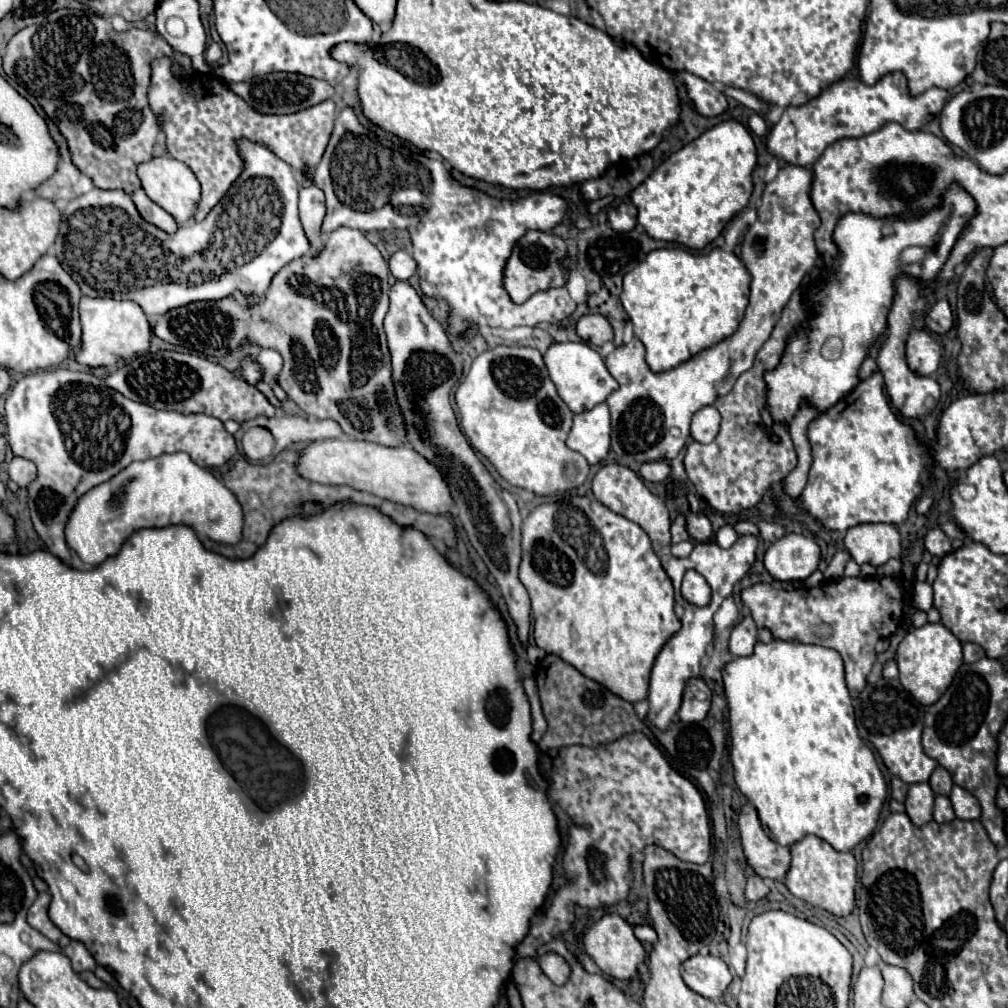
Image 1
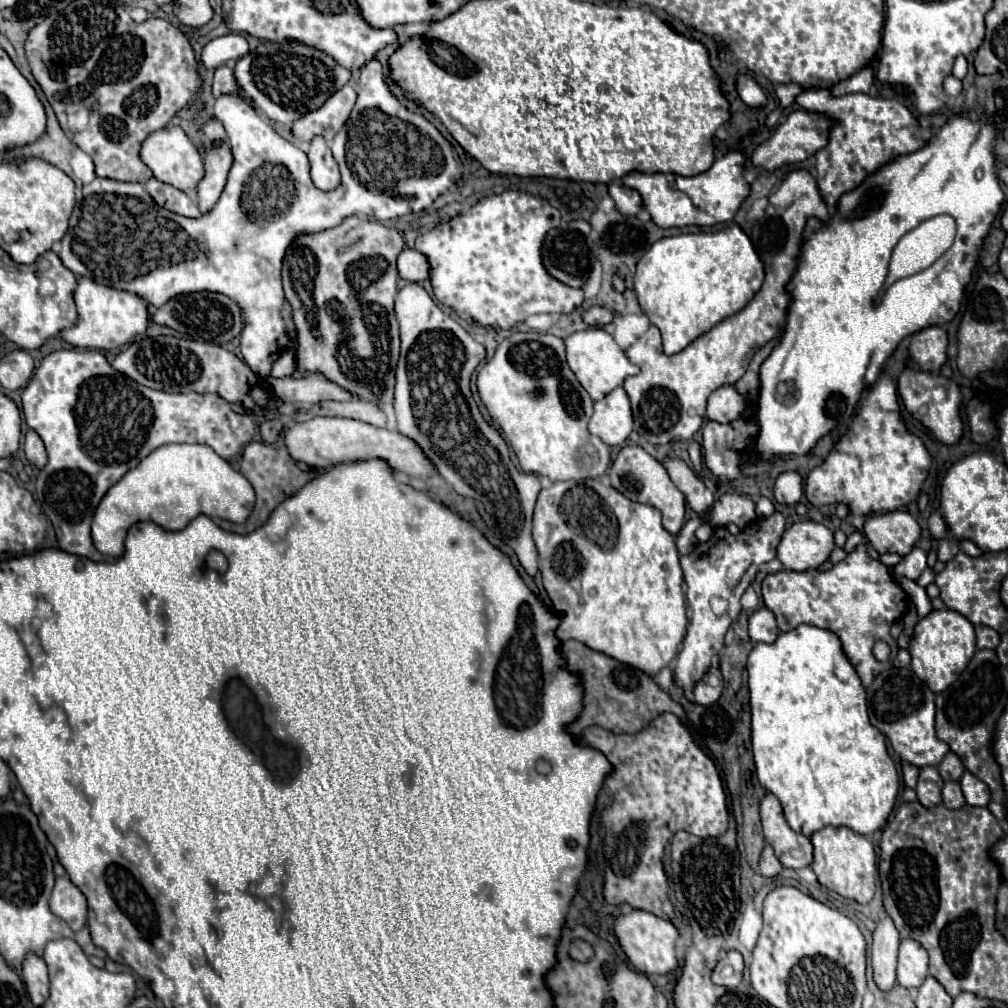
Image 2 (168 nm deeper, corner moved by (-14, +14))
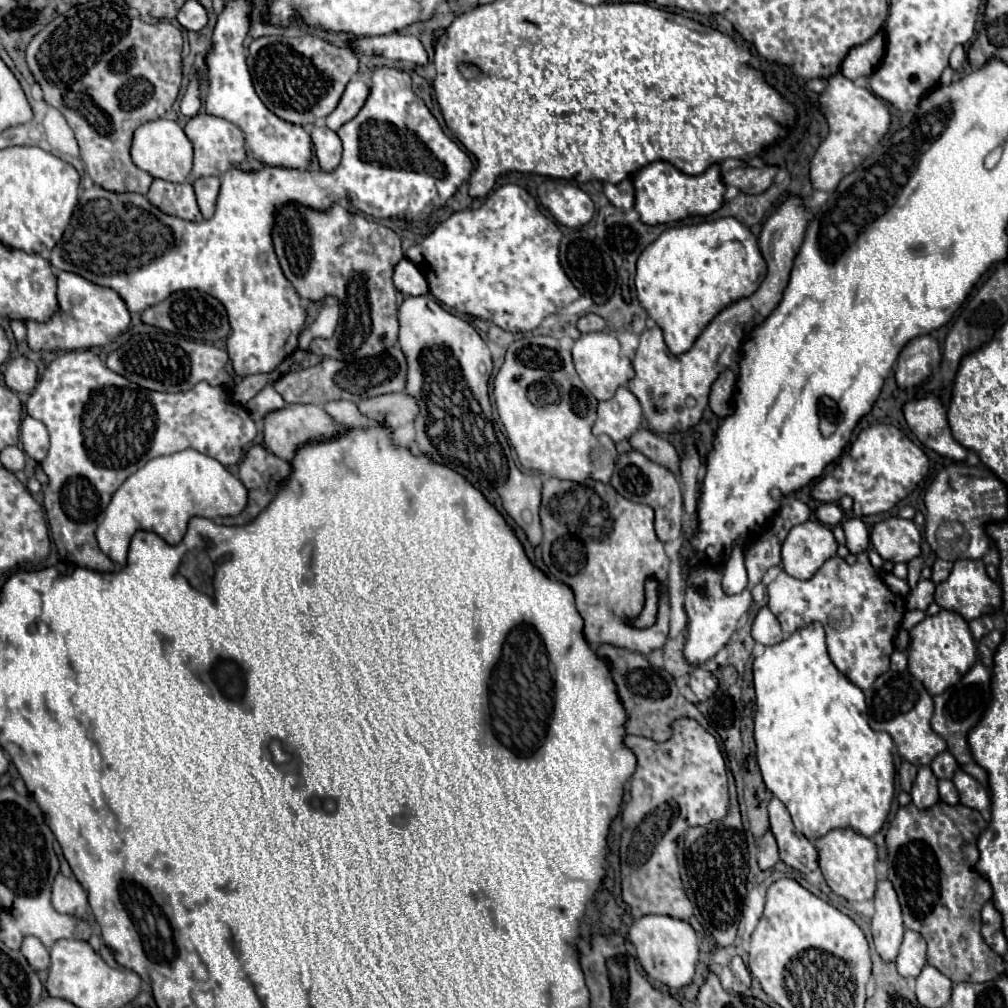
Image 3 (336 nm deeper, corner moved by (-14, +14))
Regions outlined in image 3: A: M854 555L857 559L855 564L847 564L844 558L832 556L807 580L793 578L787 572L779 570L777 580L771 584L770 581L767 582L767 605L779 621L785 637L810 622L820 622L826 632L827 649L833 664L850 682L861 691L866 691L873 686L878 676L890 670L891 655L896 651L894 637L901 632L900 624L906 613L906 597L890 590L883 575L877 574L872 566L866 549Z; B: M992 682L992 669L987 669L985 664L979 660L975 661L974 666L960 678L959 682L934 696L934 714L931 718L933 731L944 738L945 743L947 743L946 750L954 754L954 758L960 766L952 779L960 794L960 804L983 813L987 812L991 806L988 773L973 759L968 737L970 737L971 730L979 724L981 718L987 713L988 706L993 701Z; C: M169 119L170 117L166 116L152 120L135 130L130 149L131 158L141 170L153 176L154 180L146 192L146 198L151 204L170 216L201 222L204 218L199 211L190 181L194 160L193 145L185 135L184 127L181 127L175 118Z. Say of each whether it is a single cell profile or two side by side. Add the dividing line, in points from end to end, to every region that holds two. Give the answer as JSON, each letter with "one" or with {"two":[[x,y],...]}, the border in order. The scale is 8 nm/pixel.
{"A":"one","B":{"two":[[960,769],[963,769],[988,790]]},"C":{"two":[[154,179],[160,178],[174,182],[189,181]]}}

